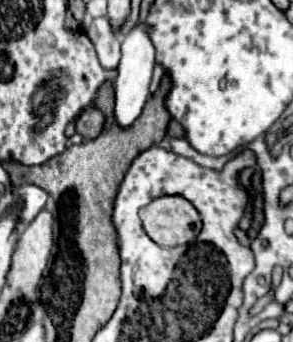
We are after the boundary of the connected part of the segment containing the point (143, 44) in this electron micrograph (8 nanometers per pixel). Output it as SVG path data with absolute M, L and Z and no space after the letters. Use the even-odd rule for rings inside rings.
M139 23L121 41L121 63L117 67L117 79L113 81L113 87L115 87L113 115L115 115L115 121L119 127L125 129L125 127L133 125L133 121L141 115L141 111L147 103L147 97L149 97L149 83L151 83L153 67L155 67L155 49L147 35L147 27L143 23Z

